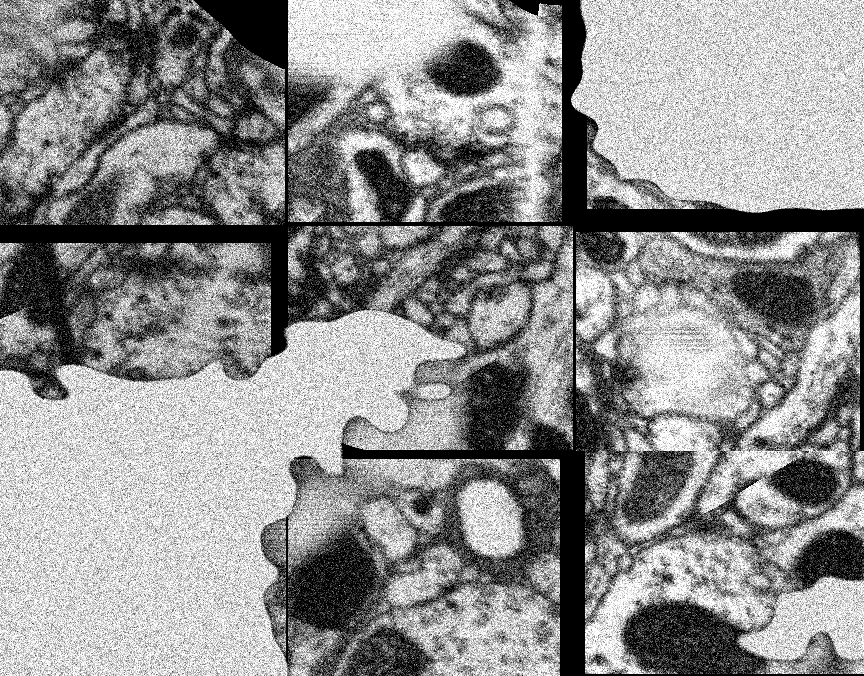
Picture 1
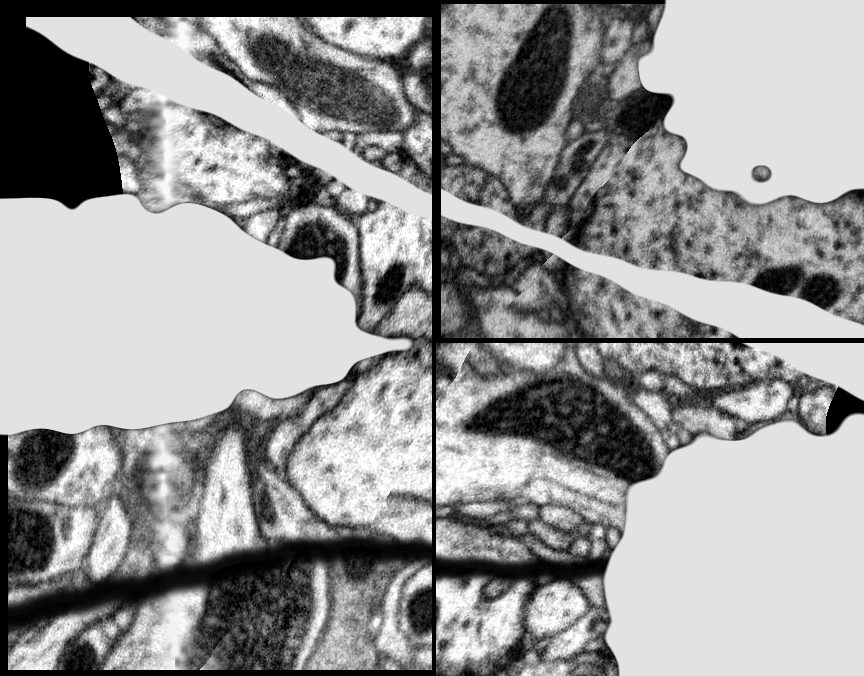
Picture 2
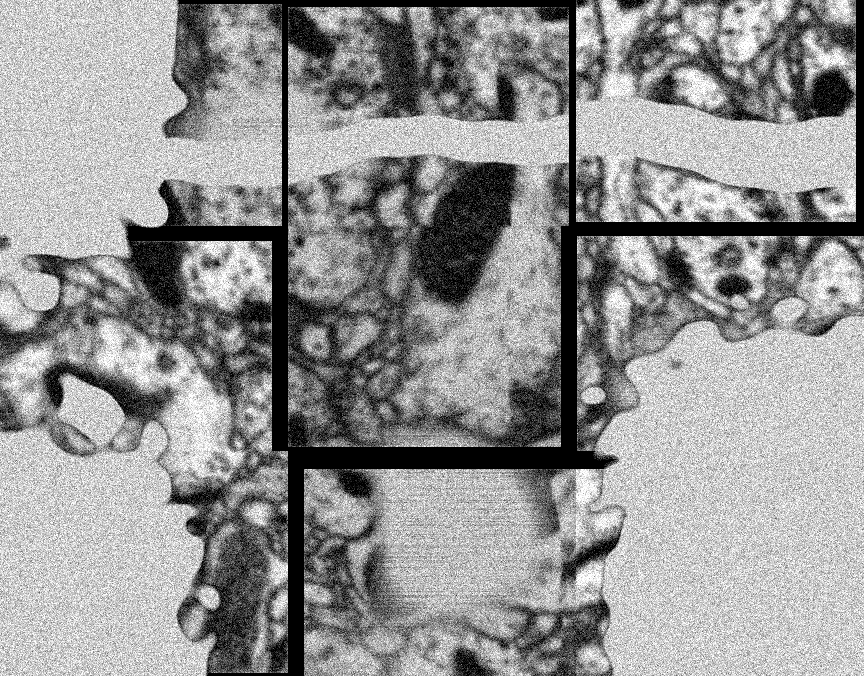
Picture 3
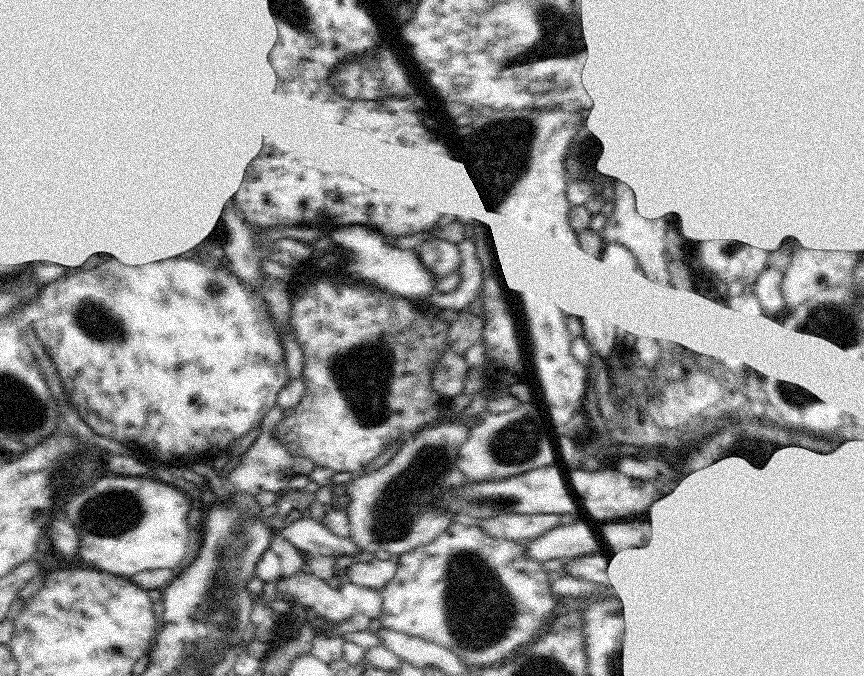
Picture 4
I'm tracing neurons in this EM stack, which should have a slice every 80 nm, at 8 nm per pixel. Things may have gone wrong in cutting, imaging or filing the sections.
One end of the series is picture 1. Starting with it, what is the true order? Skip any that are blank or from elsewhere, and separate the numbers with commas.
1, 2, 3, 4

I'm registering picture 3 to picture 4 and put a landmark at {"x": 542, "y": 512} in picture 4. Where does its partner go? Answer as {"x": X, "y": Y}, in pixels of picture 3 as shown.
{"x": 526, "y": 609}

